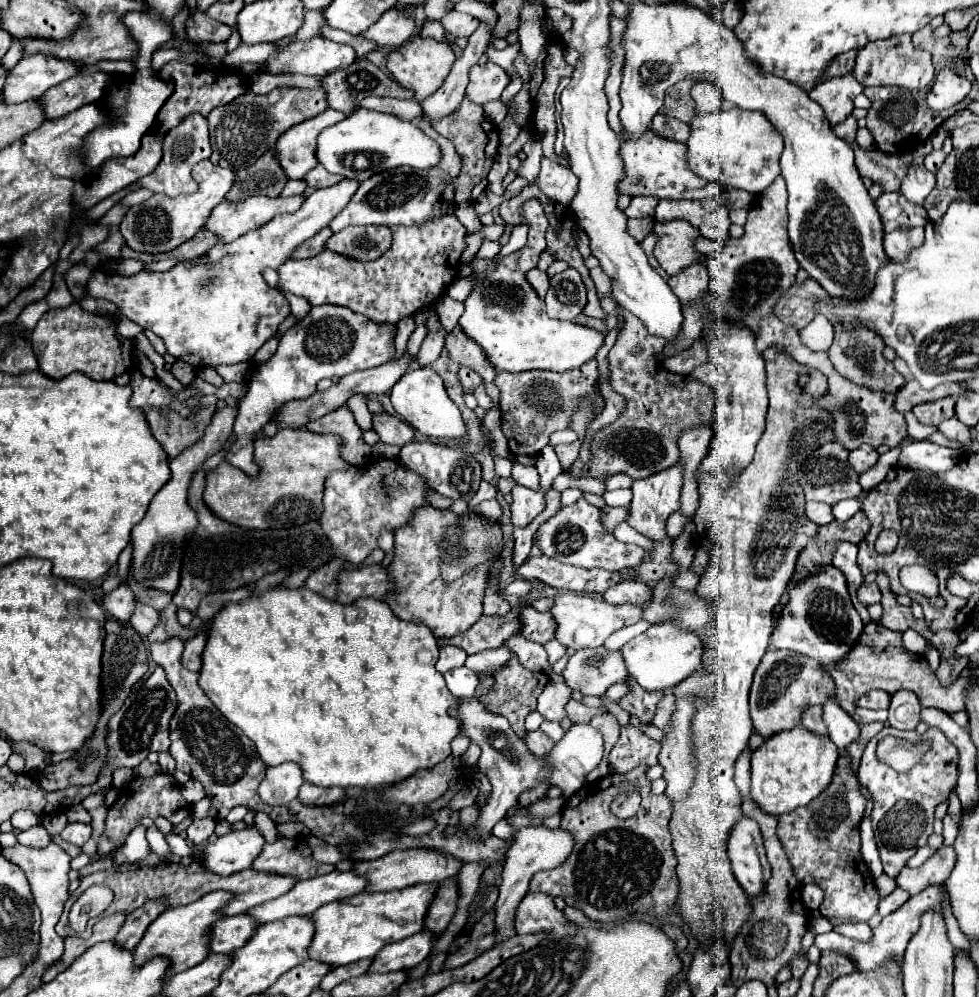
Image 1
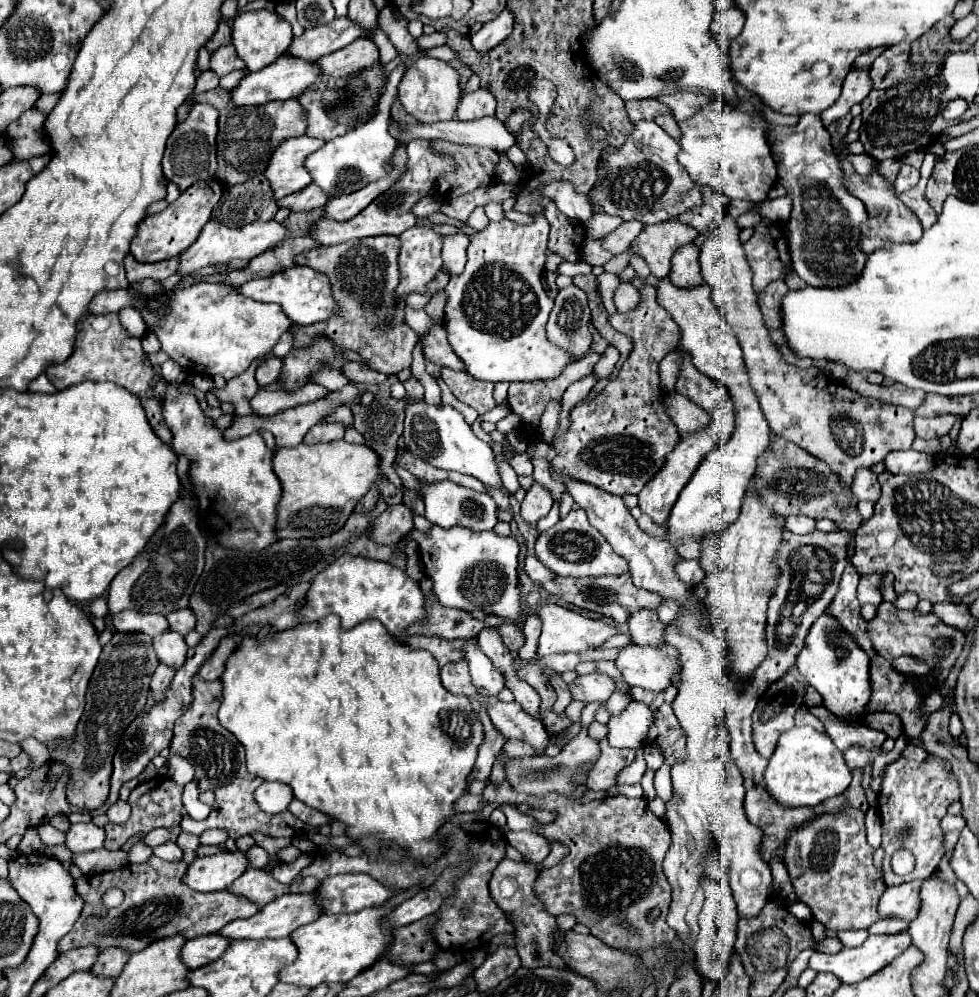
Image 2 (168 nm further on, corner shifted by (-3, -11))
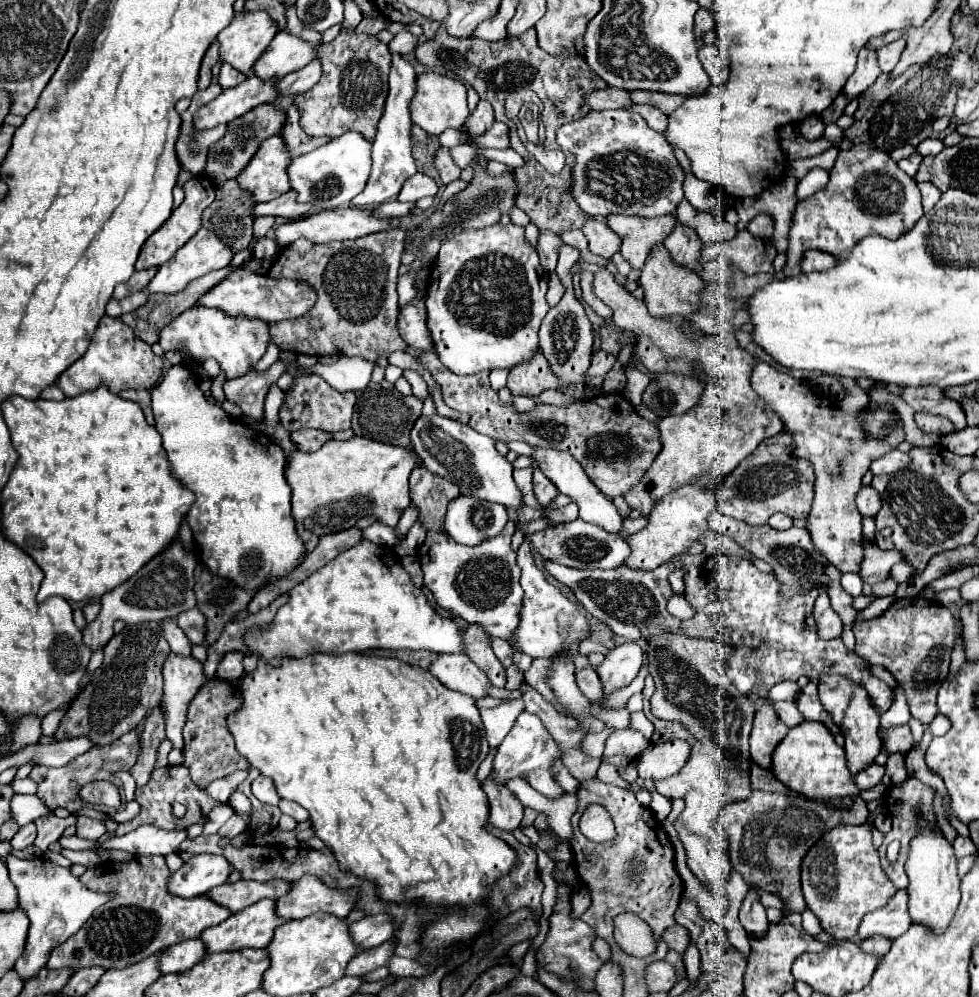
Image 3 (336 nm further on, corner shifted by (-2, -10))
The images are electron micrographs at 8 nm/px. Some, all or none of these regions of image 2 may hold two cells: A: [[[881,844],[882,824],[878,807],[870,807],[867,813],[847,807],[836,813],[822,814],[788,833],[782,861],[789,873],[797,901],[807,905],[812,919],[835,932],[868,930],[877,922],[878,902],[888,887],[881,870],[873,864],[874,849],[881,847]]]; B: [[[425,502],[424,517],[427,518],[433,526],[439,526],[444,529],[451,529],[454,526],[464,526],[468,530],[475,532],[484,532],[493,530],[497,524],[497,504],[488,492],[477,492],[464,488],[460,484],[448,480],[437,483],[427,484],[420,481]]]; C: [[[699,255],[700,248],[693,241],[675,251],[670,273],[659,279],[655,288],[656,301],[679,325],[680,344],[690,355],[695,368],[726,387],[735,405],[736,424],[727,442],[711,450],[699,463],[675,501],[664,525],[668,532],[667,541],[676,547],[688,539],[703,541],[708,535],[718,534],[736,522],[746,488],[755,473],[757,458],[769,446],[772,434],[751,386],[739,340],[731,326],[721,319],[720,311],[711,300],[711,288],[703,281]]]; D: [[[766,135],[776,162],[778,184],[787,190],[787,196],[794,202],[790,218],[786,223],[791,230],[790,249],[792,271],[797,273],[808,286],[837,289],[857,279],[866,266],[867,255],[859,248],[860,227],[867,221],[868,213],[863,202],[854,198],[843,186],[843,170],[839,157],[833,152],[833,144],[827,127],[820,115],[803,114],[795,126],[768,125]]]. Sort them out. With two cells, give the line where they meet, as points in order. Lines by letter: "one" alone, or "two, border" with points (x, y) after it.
A: two, border (866, 813), (863, 818), (865, 837), (874, 848)
B: one
C: two, border (668, 274), (670, 281), (679, 287), (691, 287), (701, 282), (703, 283)
D: one

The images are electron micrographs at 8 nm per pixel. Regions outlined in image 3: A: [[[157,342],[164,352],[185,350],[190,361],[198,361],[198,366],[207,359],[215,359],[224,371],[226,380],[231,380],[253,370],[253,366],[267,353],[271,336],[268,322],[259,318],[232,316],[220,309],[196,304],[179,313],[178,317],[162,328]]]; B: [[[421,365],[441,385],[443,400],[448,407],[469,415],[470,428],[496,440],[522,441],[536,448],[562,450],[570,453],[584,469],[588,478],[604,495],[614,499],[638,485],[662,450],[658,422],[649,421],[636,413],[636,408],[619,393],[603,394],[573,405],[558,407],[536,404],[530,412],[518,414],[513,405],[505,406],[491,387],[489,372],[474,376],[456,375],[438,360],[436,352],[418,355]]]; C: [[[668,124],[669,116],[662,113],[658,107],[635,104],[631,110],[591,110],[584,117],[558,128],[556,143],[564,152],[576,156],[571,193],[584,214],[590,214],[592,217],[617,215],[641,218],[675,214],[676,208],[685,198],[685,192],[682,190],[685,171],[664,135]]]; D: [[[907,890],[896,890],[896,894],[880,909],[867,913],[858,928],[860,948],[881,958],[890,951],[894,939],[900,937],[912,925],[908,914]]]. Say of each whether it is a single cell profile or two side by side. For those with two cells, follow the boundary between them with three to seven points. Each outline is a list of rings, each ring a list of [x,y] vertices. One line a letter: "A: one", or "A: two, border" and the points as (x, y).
A: one
B: one
C: two, border (630, 110), (637, 112), (651, 128), (663, 134)
D: two, border (862, 940), (876, 934), (889, 937), (892, 940)

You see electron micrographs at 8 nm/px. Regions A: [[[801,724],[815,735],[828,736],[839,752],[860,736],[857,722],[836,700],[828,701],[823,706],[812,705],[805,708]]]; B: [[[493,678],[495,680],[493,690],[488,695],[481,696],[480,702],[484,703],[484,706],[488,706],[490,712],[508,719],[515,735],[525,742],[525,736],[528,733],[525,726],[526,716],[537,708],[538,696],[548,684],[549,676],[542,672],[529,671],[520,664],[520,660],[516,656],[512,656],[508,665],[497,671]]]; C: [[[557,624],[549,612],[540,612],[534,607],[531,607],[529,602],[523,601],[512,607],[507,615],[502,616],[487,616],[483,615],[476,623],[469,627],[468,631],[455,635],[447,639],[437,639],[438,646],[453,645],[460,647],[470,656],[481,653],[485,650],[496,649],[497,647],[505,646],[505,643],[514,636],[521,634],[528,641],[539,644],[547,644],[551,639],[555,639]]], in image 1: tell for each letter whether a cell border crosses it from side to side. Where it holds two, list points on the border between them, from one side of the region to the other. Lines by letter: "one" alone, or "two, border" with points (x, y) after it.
A: two, border (823, 706), (821, 718), (827, 735)
B: one
C: two, border (529, 605), (520, 614), (521, 633)

